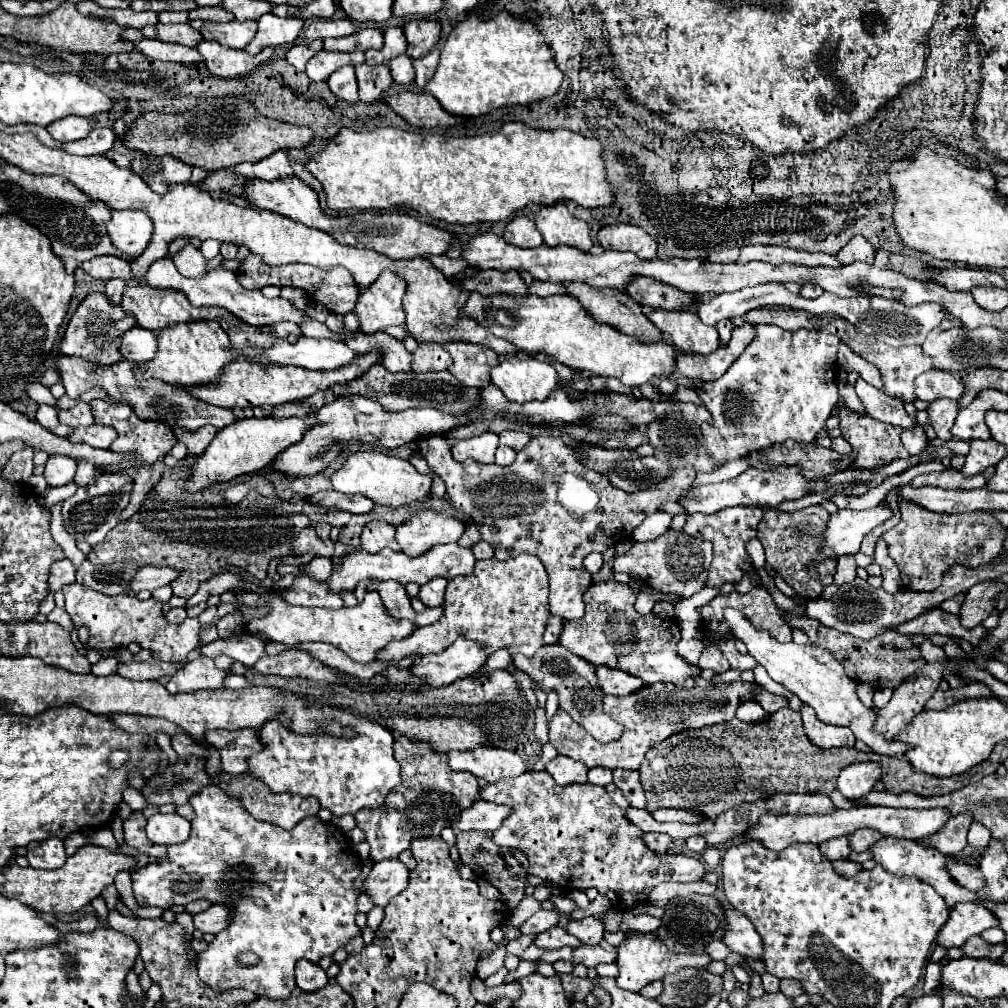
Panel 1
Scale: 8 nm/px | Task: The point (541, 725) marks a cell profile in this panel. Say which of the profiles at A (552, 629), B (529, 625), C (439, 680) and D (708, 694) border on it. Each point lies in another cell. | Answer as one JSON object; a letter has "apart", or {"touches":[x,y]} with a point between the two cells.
{"A":"apart","B":"apart","C":"apart","D":{"touches":[548,732]}}

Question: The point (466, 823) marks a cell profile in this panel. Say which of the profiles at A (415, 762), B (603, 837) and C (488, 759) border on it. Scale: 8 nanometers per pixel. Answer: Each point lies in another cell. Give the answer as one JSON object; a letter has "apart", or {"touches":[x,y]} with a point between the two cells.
{"A":{"touches":[460,811]},"B":{"touches":[498,803]},"C":"apart"}

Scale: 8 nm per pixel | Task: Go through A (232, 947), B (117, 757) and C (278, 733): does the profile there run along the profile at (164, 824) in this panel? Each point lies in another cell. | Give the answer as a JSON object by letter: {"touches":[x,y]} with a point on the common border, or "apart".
{"A":{"touches":[185,840]},"B":"apart","C":"apart"}

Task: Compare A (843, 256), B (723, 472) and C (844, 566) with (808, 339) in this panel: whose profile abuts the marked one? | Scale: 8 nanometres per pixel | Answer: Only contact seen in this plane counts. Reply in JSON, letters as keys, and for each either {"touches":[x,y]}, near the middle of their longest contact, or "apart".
{"A":"apart","B":{"touches":[731,460]},"C":"apart"}

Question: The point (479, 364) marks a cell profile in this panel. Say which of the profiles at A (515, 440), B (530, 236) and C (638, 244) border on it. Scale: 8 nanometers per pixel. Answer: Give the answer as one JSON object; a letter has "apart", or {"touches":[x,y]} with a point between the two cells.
{"A":"apart","B":"apart","C":"apart"}

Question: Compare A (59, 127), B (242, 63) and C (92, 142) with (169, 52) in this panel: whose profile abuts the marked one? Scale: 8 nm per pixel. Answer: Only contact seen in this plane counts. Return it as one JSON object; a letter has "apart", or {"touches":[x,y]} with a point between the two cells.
{"A":"apart","B":{"touches":[201,55]},"C":"apart"}

